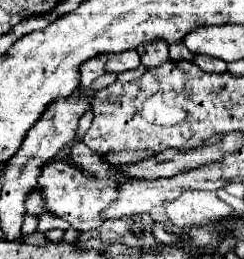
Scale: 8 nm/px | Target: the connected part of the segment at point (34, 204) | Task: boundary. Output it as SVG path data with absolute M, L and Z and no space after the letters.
M39 189L31 191L29 197L27 197L27 213L31 215L41 215L45 213L47 209L43 209L43 197L39 197Z

